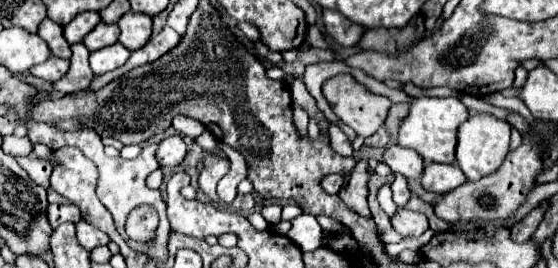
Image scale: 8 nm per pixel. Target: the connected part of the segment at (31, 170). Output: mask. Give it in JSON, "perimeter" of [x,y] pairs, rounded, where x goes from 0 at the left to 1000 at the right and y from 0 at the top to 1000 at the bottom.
{"perimeter":[[[48,578],[48,586],[30,586],[30,608],[52,646],[52,660],[56,660],[66,690],[88,705],[88,631],[91,631],[91,623],[88,623],[81,601],[70,608],[70,593],[59,593],[59,578]]]}

